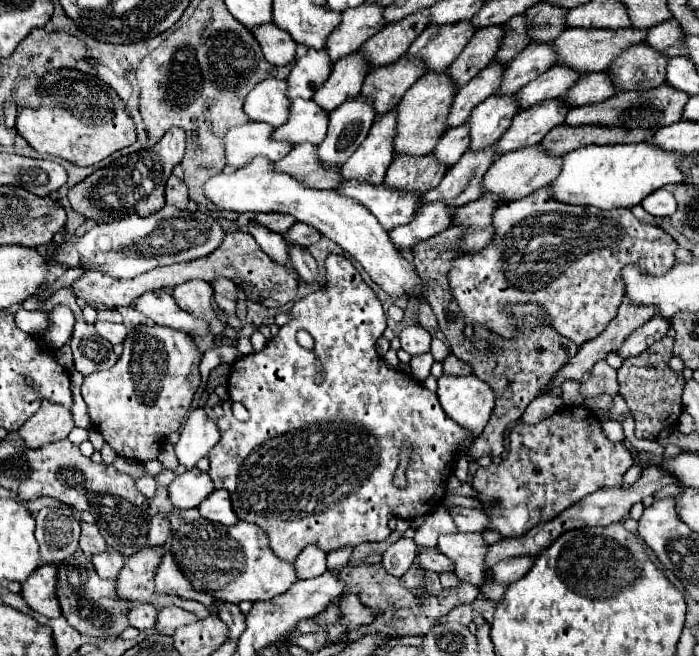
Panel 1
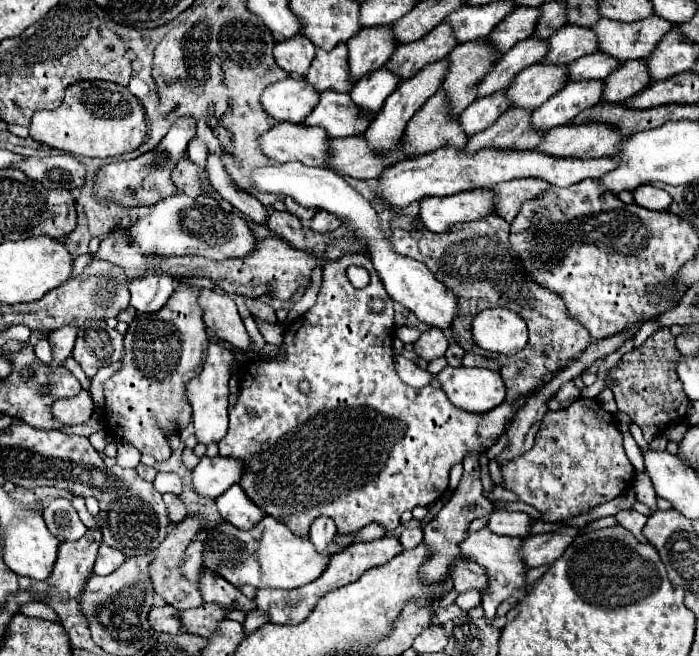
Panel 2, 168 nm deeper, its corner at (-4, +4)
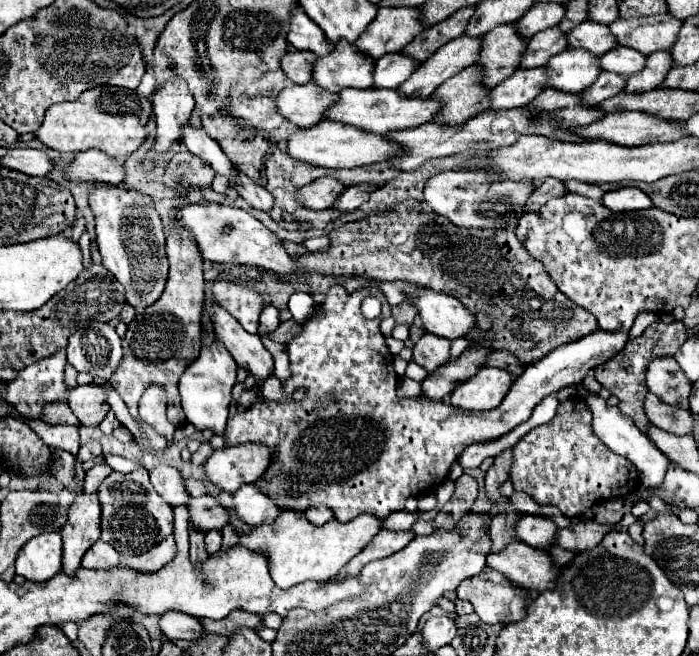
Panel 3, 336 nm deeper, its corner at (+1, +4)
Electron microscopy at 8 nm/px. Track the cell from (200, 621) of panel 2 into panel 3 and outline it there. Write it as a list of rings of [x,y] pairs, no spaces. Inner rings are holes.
[[[233,610],[223,620],[201,618],[201,622],[203,622],[205,632],[223,634],[223,636],[233,634],[233,630],[239,630],[239,628],[251,628],[251,630],[261,630],[263,628],[263,618],[257,616],[257,614],[249,614],[245,610]]]

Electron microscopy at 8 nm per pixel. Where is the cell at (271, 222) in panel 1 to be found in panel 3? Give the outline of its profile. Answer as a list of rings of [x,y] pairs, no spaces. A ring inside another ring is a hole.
[[[323,176],[323,178],[317,178],[315,182],[303,186],[297,192],[297,200],[301,204],[305,204],[307,208],[325,210],[325,208],[333,206],[333,202],[341,196],[341,190],[345,190],[345,188],[347,186],[343,182],[339,182],[337,178]]]

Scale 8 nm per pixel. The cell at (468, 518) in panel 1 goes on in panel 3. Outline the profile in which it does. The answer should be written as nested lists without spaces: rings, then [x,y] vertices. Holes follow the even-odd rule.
[[[521,516],[515,524],[517,536],[535,548],[549,550],[553,546],[553,534],[557,534],[557,524],[547,516]]]

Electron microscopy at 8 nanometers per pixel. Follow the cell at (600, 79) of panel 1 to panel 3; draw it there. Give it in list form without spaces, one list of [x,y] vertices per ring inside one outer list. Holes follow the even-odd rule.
[[[669,50],[653,52],[651,56],[647,56],[647,66],[641,72],[627,78],[625,92],[649,92],[653,88],[661,88],[671,68],[673,58],[669,58]]]

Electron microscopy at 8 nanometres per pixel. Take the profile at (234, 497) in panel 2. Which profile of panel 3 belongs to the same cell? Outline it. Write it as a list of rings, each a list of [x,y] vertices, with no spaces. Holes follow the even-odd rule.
[[[245,484],[235,494],[235,512],[241,520],[245,520],[251,526],[261,524],[273,524],[281,508],[267,496],[257,490],[257,484]]]

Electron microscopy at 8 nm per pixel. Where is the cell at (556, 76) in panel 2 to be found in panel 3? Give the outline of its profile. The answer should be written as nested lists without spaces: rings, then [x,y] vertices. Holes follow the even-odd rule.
[[[565,50],[549,60],[545,66],[549,76],[549,86],[563,92],[581,92],[585,86],[591,86],[601,74],[595,54],[587,50]]]

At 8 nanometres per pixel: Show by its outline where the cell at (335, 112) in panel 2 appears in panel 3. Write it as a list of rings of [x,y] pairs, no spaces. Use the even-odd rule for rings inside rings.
[[[345,88],[339,92],[339,102],[325,112],[327,120],[353,124],[361,130],[385,134],[389,130],[409,130],[413,126],[421,126],[425,122],[433,120],[433,114],[437,112],[437,102],[433,102],[433,96],[427,98],[411,98],[403,96],[397,90],[377,90],[377,88]]]

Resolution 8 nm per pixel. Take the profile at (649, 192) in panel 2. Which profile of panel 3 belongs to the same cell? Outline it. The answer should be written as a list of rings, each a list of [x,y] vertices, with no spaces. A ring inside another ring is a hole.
[[[621,188],[621,190],[613,190],[607,192],[601,198],[603,206],[607,206],[613,212],[629,212],[629,210],[645,210],[651,208],[651,198],[641,192],[639,188]]]

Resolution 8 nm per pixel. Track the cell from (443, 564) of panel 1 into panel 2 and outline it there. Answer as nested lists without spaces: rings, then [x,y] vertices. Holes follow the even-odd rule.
[[[458,556],[454,560],[452,570],[450,570],[450,578],[452,578],[454,588],[458,592],[472,590],[472,588],[482,592],[486,588],[486,572],[482,570],[482,566],[478,566],[472,560],[466,560],[464,556]]]

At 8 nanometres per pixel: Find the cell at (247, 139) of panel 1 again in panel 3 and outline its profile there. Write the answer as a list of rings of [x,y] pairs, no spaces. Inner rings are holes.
[[[323,120],[313,128],[303,128],[289,138],[289,156],[323,168],[357,168],[365,164],[385,162],[397,154],[397,142],[389,142],[385,134],[369,134],[365,130],[355,130],[355,126]]]

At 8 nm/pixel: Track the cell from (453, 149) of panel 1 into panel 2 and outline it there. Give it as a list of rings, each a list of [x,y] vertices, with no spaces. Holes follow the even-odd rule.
[[[496,92],[492,96],[486,98],[478,98],[474,100],[458,118],[464,134],[470,138],[476,132],[488,128],[490,124],[496,122],[496,118],[506,112],[510,108],[510,102],[506,102],[502,92]]]

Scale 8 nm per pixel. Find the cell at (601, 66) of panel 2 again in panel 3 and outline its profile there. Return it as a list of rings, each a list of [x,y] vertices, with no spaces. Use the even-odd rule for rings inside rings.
[[[617,46],[601,56],[603,70],[617,72],[623,76],[635,74],[637,70],[641,70],[641,66],[645,66],[645,62],[647,62],[647,56],[637,54],[637,50],[633,48],[623,48],[623,46]]]

